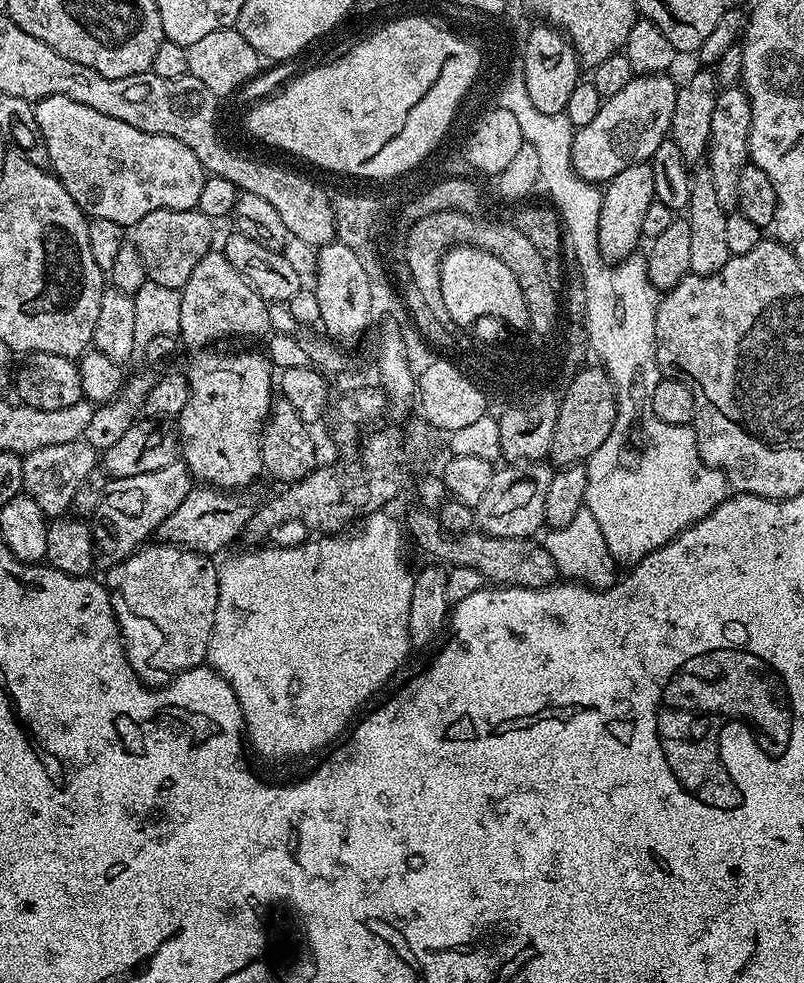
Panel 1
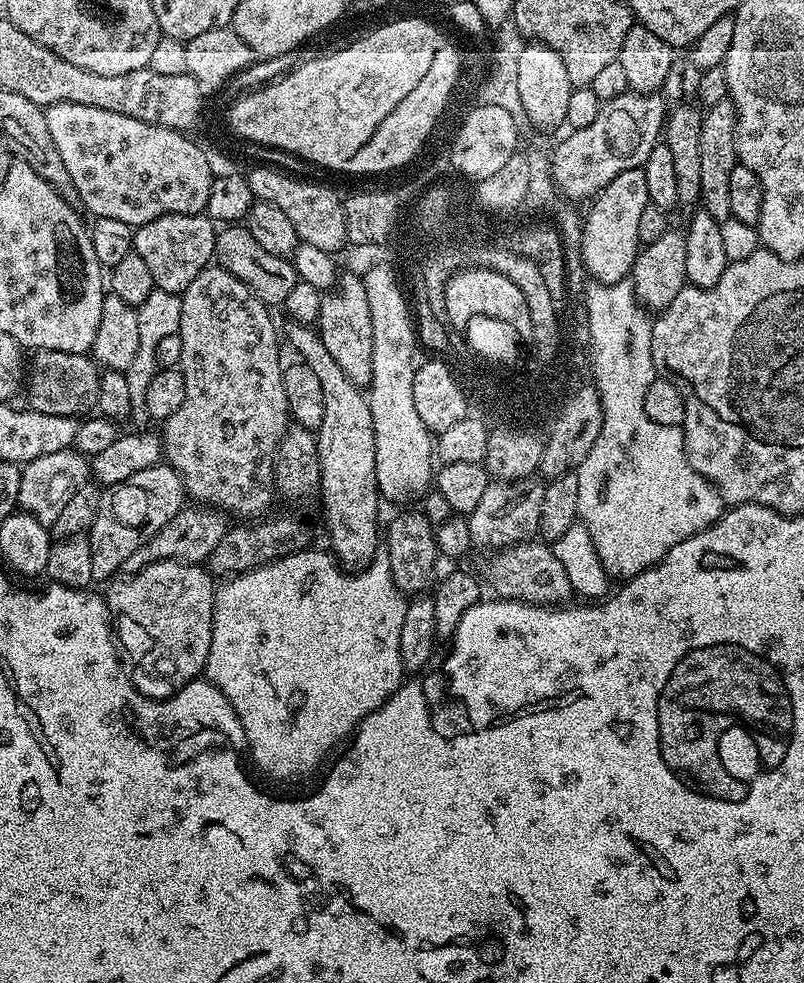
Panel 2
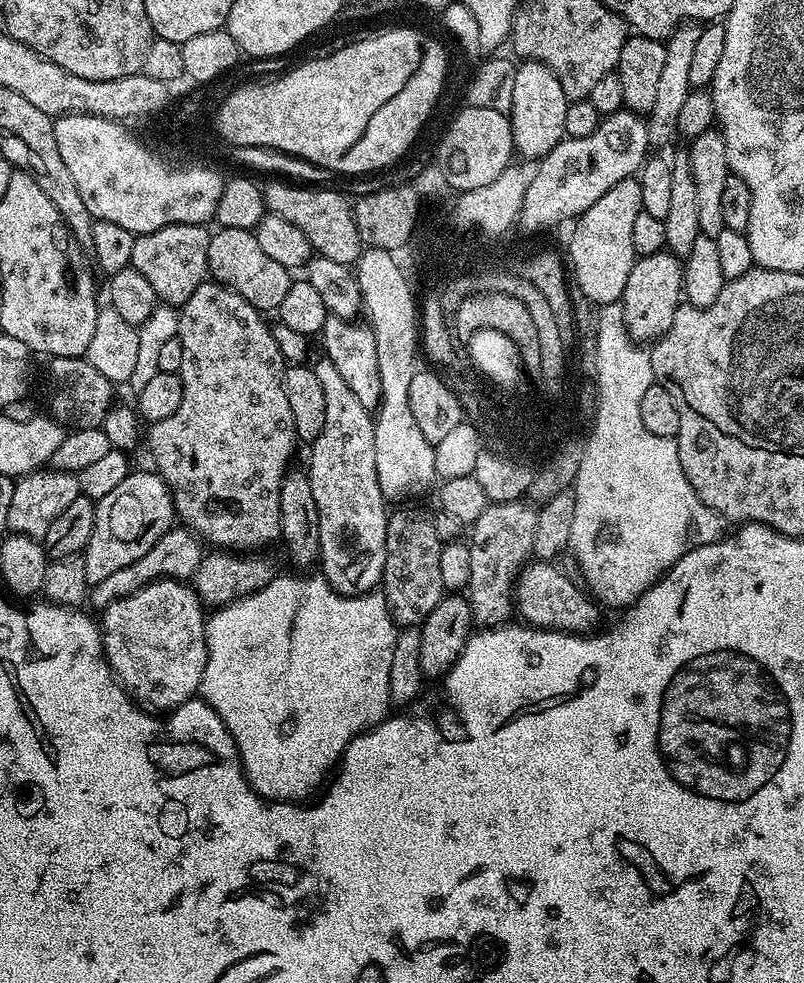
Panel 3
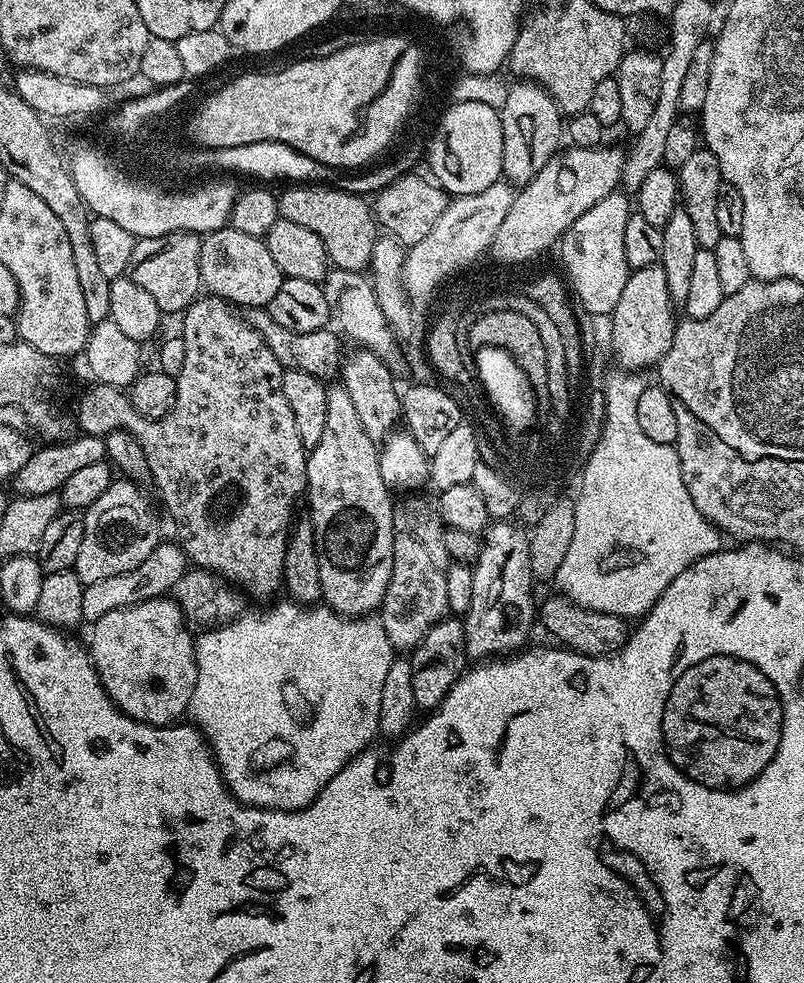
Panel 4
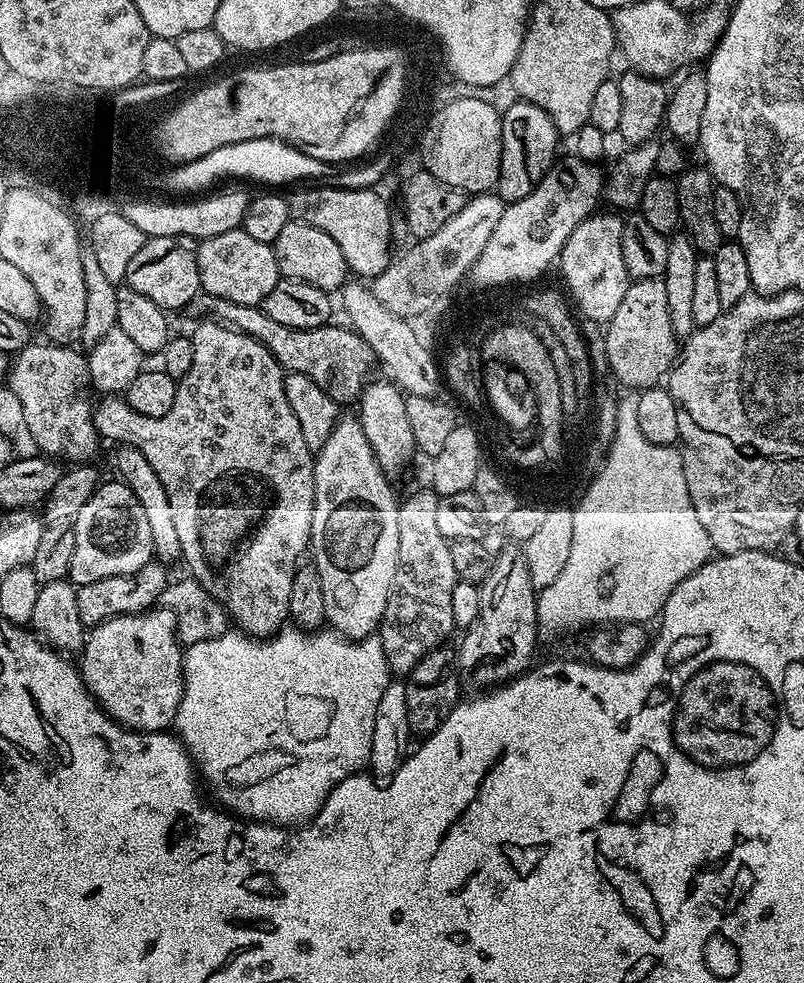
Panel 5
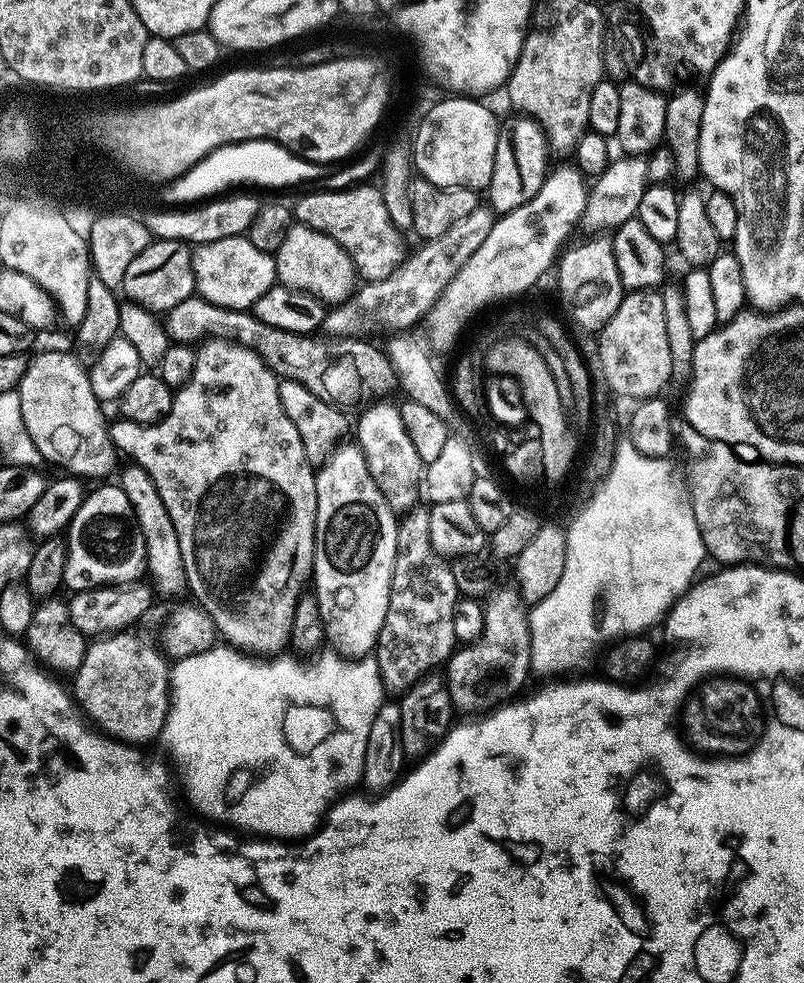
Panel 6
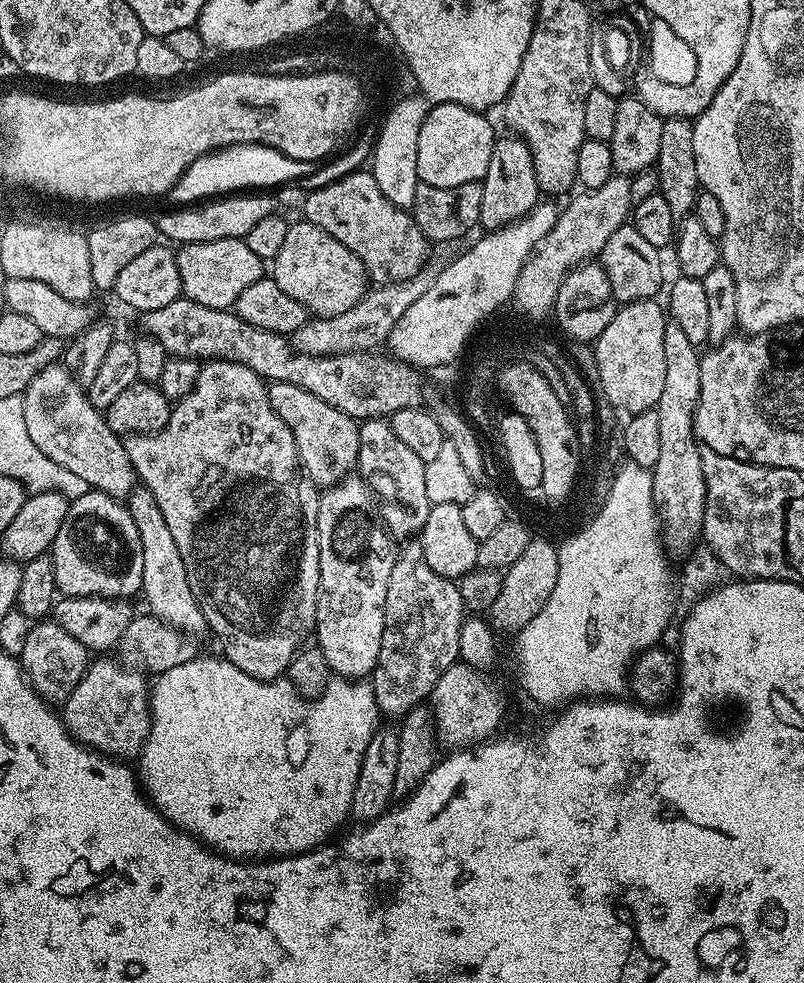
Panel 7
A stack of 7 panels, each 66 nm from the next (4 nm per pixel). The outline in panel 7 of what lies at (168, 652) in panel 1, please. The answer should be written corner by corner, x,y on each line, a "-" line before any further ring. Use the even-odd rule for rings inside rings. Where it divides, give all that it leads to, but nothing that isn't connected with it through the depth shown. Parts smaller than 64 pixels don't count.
96,658
89,663
82,682
74,686
70,698
62,705
62,719
68,728
68,733
80,744
87,744
104,756
117,760
132,762
144,750
144,744
152,729
152,709
150,707
150,684
143,671
125,666
119,659

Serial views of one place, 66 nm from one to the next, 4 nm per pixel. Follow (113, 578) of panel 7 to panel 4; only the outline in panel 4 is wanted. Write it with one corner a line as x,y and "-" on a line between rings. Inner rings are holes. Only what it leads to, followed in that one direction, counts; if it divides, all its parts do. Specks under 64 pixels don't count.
113,479
112,485
84,512
82,550
78,550
74,571
85,584
134,570
146,562
146,554
162,543
160,516
141,485
127,479

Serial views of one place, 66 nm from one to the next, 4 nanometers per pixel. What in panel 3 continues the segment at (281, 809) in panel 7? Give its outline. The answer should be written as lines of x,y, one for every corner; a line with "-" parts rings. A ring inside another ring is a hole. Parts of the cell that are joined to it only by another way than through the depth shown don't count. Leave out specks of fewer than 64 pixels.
296,574
300,576
273,575
264,588
248,595
239,595
228,604
223,604
207,617
208,661
202,674
199,695
224,720
230,734
236,737
236,751
240,753
240,767
248,785
260,796
273,802
296,802
311,788
321,787
320,779
337,767
338,761
348,749
348,743
365,729
373,728
390,712
390,662
394,658
394,642
398,625
392,619
383,591
363,592
360,596
343,596
332,591
328,579
322,574

